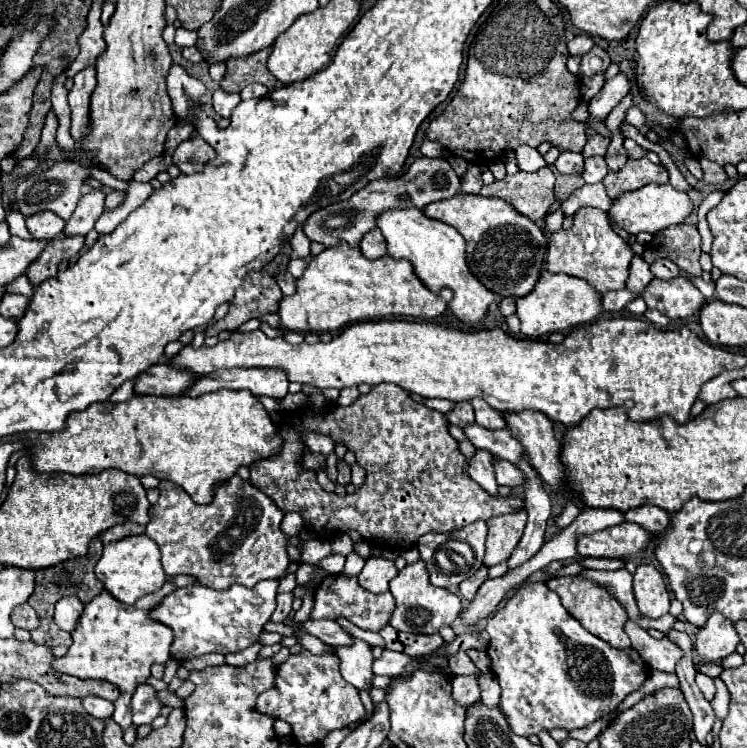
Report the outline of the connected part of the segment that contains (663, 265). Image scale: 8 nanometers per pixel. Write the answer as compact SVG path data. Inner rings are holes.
M656 260L656 264L652 264L650 266L650 270L652 270L652 274L656 276L656 278L662 278L662 280L670 280L670 278L678 278L678 276L682 276L682 278L692 278L688 272L684 272L684 270L680 270L672 260Z

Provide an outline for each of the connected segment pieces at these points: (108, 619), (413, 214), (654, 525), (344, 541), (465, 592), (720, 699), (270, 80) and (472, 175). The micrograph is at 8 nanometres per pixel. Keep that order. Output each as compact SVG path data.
M164 584L160 592L142 596L136 604L120 604L106 590L100 592L94 600L84 604L84 612L76 628L72 630L74 644L68 648L66 656L52 662L52 670L58 674L70 674L82 680L106 680L120 688L120 698L114 702L116 710L112 714L114 722L126 730L132 724L130 698L138 684L144 684L150 678L152 664L164 664L170 658L172 630L148 616L152 608L162 600L164 594L176 590L172 584Z
M390 208L376 218L376 226L382 230L388 242L388 254L396 260L404 258L414 264L416 274L420 274L422 282L432 290L440 292L442 288L450 288L454 298L448 308L456 318L464 324L478 324L488 312L488 306L496 298L494 292L488 292L468 270L466 266L466 240L458 234L456 228L446 222L424 216L420 208Z
M638 506L628 510L624 516L628 522L638 524L652 534L660 534L668 526L668 518L670 518L670 514L658 506Z
M342 534L342 536L337 536L331 541L331 548L334 553L348 556L354 550L354 542L350 540L348 534Z
M478 568L476 574L472 574L470 578L466 578L462 584L460 584L460 592L466 600L472 600L480 588L480 584L486 580L486 574L488 574L488 568Z
M714 678L714 684L716 684L716 696L714 696L714 700L710 704L712 704L714 712L716 712L716 718L724 720L728 716L728 704L730 704L728 688L720 678Z
M268 46L264 50L250 54L250 56L230 58L226 64L226 74L220 82L220 86L226 92L242 92L242 88L252 84L252 82L260 82L268 88L274 88L278 80L266 68L270 52L272 52L272 48Z
M468 164L468 172L466 172L464 180L462 180L462 192L466 192L466 194L478 194L482 186L484 186L484 184L482 184L478 166Z

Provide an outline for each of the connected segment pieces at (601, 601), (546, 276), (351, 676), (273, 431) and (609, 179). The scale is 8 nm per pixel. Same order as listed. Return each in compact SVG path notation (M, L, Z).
M556 576L556 578L550 578L546 584L550 590L554 590L560 596L562 606L568 610L568 614L576 618L590 634L602 638L604 642L616 648L630 648L628 634L624 632L624 622L628 618L626 610L606 588L582 576Z
M548 270L542 272L536 288L530 294L516 298L516 314L522 322L520 332L526 338L540 338L550 332L562 332L592 322L600 312L602 312L602 294L598 290L594 290L582 278L552 274Z
M354 640L352 646L338 646L336 654L340 658L340 672L346 682L358 690L372 690L372 648L364 640Z
M218 390L218 392L210 392L210 394L204 394L204 396L198 396L198 398L188 398L188 396L132 396L130 400L126 402L120 402L120 404L106 404L106 408L102 410L102 404L90 404L86 410L82 412L72 412L72 416L68 418L68 426L60 432L52 432L52 434L28 434L28 436L18 436L18 440L22 438L28 438L32 440L32 464L34 464L34 470L36 472L68 472L68 474L98 474L106 468L118 468L126 474L134 474L134 476L146 476L146 474L152 474L156 476L158 480L170 480L178 486L182 486L196 504L210 504L212 498L214 498L214 490L218 484L230 480L236 470L240 466L250 466L258 460L266 460L266 458L272 458L276 456L280 450L282 450L282 444L284 440L280 438L280 430L278 426L270 420L268 412L264 410L264 406L260 404L260 400L250 394L248 390Z
M628 158L628 162L620 170L608 172L606 178L602 180L602 184L606 186L606 192L612 200L616 200L616 196L620 196L624 192L638 190L650 182L666 184L668 172L664 166L652 164L648 158L640 158L640 160Z

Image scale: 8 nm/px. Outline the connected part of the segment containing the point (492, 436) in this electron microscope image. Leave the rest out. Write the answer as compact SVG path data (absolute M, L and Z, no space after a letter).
M476 422L468 424L462 428L464 436L482 450L488 450L490 454L508 460L512 464L516 464L516 460L520 460L520 456L524 454L522 444L508 432L508 428L504 430L488 430L488 428L480 428Z

